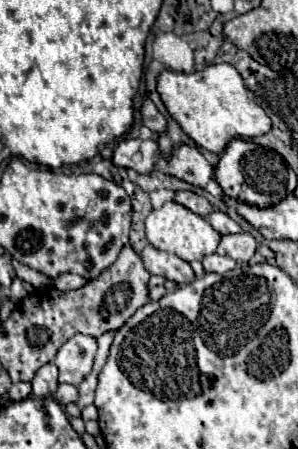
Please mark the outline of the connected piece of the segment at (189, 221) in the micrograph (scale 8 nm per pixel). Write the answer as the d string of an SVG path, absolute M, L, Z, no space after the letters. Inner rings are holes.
M166 202L160 210L152 210L146 218L146 236L148 242L168 254L176 254L178 258L186 260L186 262L194 262L194 260L204 260L206 256L214 254L218 244L220 244L220 234L212 228L212 224L208 220L204 220L202 216L190 212L188 208L184 208L182 204L176 202Z

